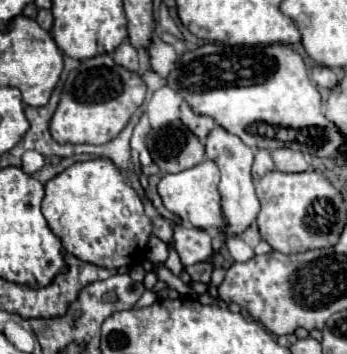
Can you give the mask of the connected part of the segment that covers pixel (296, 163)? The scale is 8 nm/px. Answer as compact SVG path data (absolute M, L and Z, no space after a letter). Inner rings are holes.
M281 148L281 150L273 150L271 156L275 160L275 168L281 172L305 172L305 170L309 170L309 164L301 152Z

